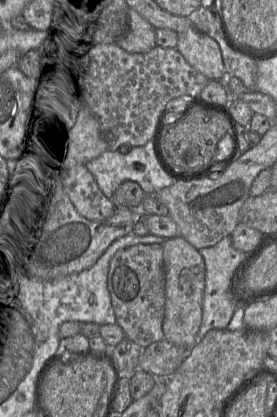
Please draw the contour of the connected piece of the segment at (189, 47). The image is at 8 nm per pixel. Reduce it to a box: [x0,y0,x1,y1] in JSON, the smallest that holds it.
[176,26,227,81]

